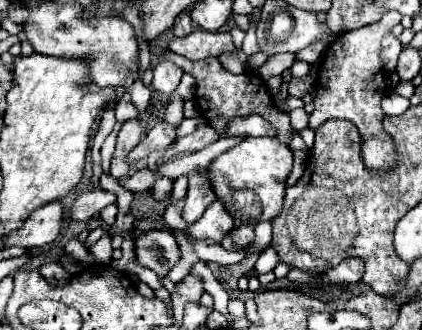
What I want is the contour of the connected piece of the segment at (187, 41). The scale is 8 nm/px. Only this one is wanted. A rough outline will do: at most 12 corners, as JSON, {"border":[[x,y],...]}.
{"border":[[227,31],[173,37],[169,51],[201,61],[235,51]]}

